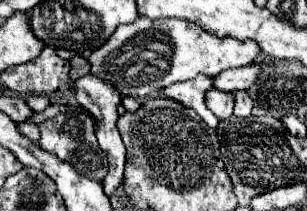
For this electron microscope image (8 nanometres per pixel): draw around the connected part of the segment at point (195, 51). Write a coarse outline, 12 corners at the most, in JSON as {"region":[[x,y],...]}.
{"region":[[120,25],[88,61],[120,95],[252,65],[252,39]]}

